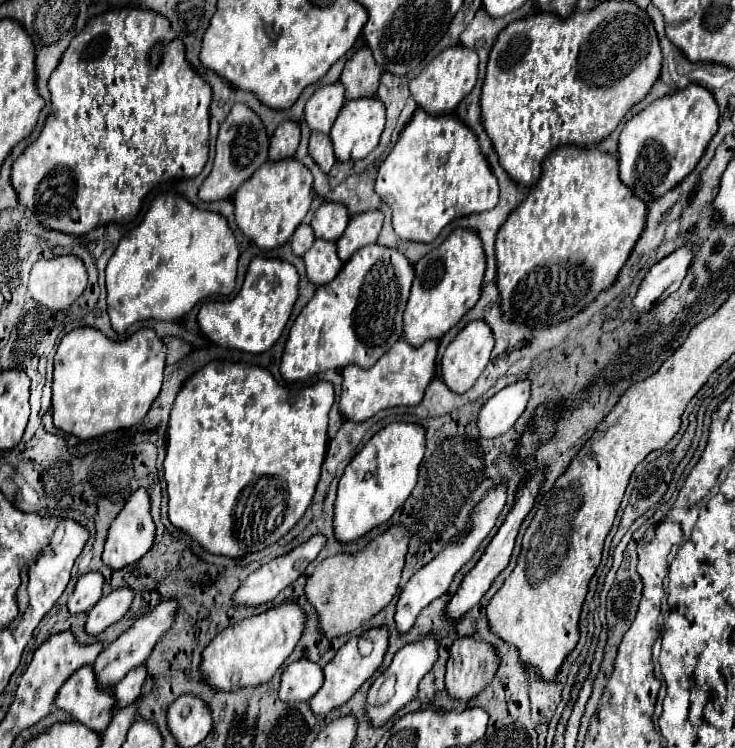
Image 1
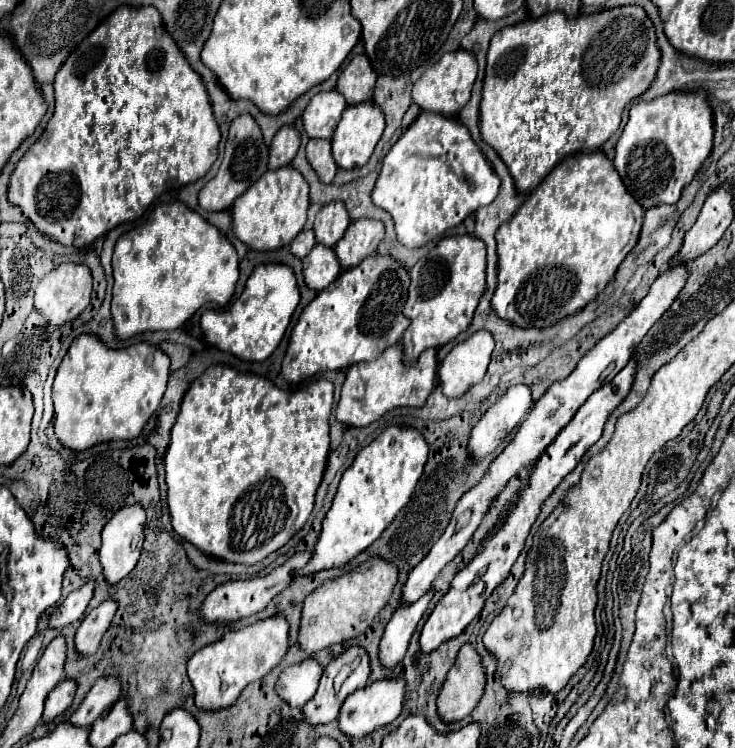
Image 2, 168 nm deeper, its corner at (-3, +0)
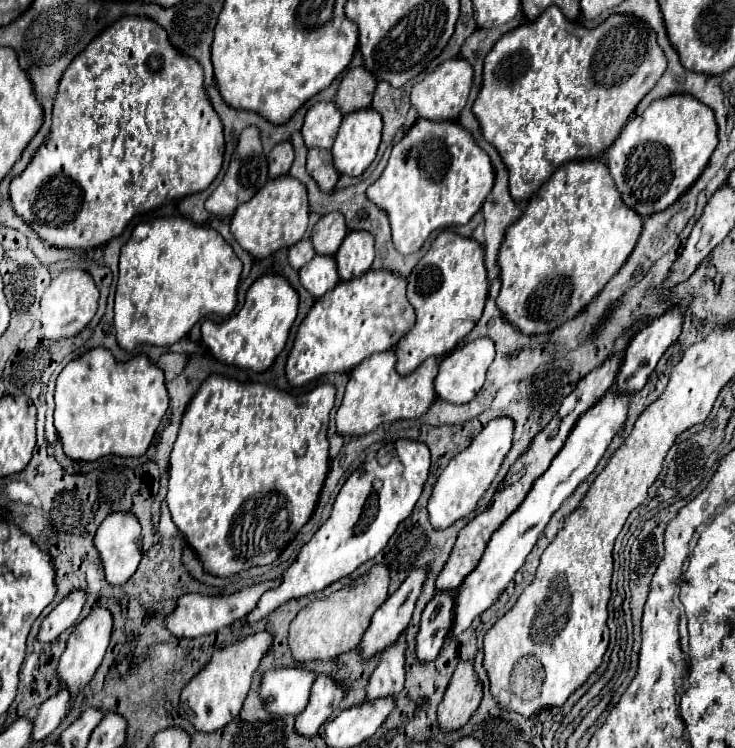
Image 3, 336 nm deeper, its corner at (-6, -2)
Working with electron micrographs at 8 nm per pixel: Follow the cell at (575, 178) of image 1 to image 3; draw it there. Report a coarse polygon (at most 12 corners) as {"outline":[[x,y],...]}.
{"outline":[[602,161],[558,167],[506,229],[500,311],[576,317],[642,219]]}

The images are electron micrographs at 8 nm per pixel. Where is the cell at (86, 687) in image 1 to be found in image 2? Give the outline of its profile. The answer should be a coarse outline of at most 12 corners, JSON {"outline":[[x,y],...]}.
{"outline":[[63,679],[45,699],[43,721],[71,705],[77,683]]}

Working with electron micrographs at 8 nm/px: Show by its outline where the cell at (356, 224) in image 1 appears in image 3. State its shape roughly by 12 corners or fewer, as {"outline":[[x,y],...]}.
{"outline":[[350,231],[334,259],[342,281],[364,275],[374,237]]}

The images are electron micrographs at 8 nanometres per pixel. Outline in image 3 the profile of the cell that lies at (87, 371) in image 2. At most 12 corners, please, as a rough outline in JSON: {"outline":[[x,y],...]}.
{"outline":[[96,347],[58,375],[74,461],[148,451],[170,399],[148,357]]}

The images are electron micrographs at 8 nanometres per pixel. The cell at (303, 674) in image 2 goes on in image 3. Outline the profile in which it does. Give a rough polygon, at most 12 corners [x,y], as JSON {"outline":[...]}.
{"outline":[[278,667],[262,675],[260,699],[274,715],[298,715],[316,675]]}

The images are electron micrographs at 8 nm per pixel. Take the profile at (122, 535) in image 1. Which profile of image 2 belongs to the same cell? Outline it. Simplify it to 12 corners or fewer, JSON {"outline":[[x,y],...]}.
{"outline":[[119,509],[103,527],[99,557],[109,583],[133,571],[145,509]]}

